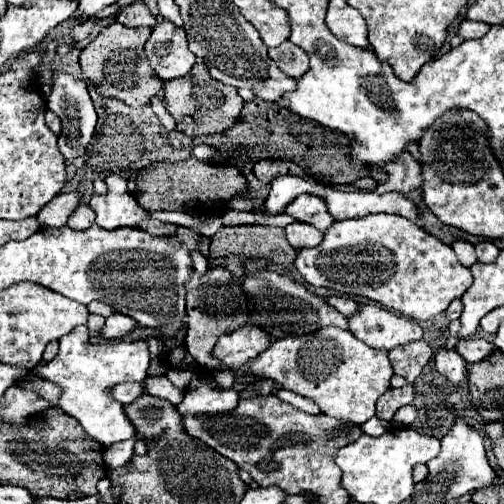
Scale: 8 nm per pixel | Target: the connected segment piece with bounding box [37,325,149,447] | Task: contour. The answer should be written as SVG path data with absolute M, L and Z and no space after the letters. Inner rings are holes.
M77 325L71 333L67 333L65 337L59 339L59 353L51 363L39 365L37 373L55 383L57 387L61 387L61 395L59 395L59 409L67 415L71 415L73 419L77 419L81 423L81 427L85 429L85 433L95 439L101 445L113 445L125 439L131 439L135 435L133 425L129 423L129 419L125 417L124 405L111 399L107 389L115 383L123 383L123 381L143 381L147 377L147 367L149 367L149 347L147 341L139 339L139 341L107 341L107 343L91 343L89 341L89 329L87 325Z

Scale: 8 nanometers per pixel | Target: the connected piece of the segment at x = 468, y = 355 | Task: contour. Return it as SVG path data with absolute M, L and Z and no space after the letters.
M459 339L455 345L455 351L467 361L467 363L475 363L485 359L487 355L493 353L493 345L485 339Z

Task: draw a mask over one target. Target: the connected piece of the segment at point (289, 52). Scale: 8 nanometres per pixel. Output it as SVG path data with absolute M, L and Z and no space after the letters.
M283 41L279 47L269 49L269 57L277 63L277 67L287 73L293 79L299 79L307 67L309 67L309 57L301 47L293 45L291 41Z

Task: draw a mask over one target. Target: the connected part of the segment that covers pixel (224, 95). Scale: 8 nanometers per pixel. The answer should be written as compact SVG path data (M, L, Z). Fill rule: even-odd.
M197 63L187 77L167 81L163 91L165 91L167 111L177 121L177 131L181 131L183 135L189 135L189 137L227 131L241 119L241 111L245 105L245 101L239 97L237 89L225 87L223 83L217 83L215 79L211 79L211 75L203 63Z

